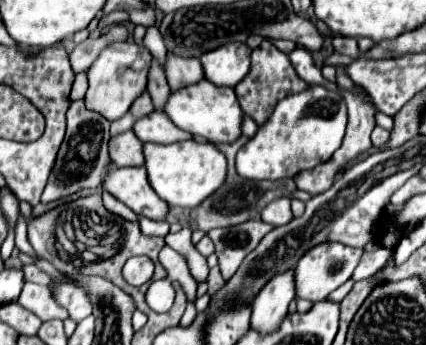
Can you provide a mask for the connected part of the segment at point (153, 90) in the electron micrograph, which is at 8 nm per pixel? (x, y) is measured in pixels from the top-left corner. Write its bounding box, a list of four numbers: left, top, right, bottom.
[148,59,170,109]

